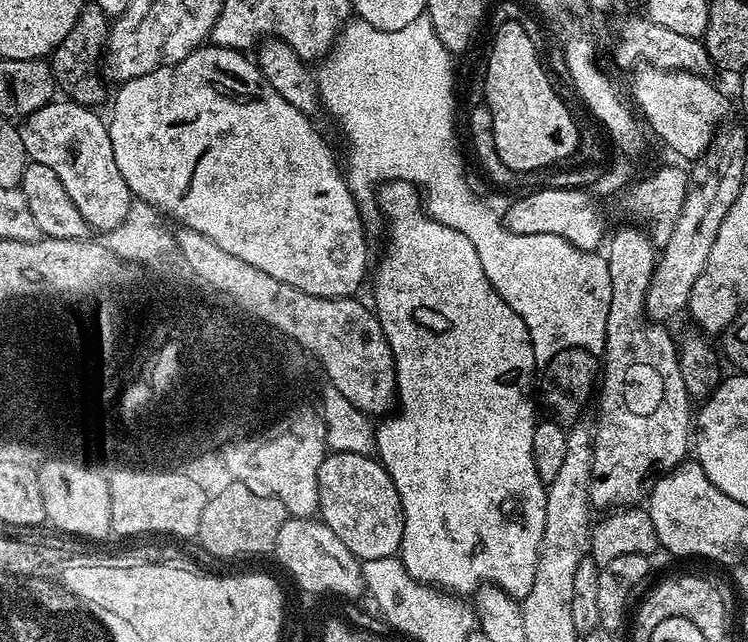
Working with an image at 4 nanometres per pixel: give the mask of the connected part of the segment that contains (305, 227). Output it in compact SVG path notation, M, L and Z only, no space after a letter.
M201 46L191 52L182 62L174 66L166 66L154 70L150 74L142 74L142 78L125 80L116 92L116 101L112 104L112 117L106 123L110 134L110 146L114 146L114 162L118 162L118 170L122 170L122 178L126 178L126 186L137 200L144 200L161 213L169 212L174 219L185 228L198 230L210 242L222 246L226 254L234 254L234 258L242 258L242 262L250 262L250 266L258 266L262 274L270 274L270 278L278 278L278 282L286 282L306 294L314 294L322 298L357 295L360 283L364 280L364 271L368 268L368 244L364 241L364 224L360 221L358 202L348 189L345 173L336 165L336 156L327 142L320 137L320 132L311 124L309 113L298 110L286 102L264 83L264 76L251 59L248 60L243 51L235 48L217 48Z

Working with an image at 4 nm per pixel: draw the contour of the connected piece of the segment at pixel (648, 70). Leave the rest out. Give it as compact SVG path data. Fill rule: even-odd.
M651 66L641 67L632 84L632 96L648 119L652 132L672 152L695 161L710 146L717 128L725 123L728 100L703 75L667 72Z

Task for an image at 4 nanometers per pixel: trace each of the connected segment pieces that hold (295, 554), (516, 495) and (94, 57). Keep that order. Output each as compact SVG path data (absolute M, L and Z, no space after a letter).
M289 518L285 520L282 530L278 530L278 538L274 549L274 556L280 559L280 564L296 579L296 584L308 594L327 594L333 592L336 596L364 596L365 587L361 561L346 546L342 546L342 538L334 534L334 530L327 528L316 518Z
M389 180L379 185L378 192L380 192L380 208L388 219L388 245L384 248L380 269L376 272L374 311L376 317L380 319L384 337L392 351L396 374L395 399L398 401L398 408L400 404L400 413L397 416L385 415L375 425L374 456L394 482L394 490L398 490L400 513L404 515L399 560L416 581L435 586L445 593L455 594L460 598L471 597L477 589L486 584L495 584L507 596L522 598L530 594L530 586L534 586L542 534L546 530L548 497L545 481L541 480L538 474L536 459L532 453L538 423L532 371L537 371L538 365L534 358L530 334L526 330L526 322L522 322L522 318L518 318L518 314L514 314L514 310L510 310L508 303L492 288L492 284L486 278L486 270L482 270L482 262L478 262L478 250L474 250L474 242L470 242L466 234L458 234L458 230L450 230L450 226L442 226L442 222L428 216L416 185L401 180Z
M85 3L78 18L74 18L74 26L70 26L70 34L62 38L62 42L52 53L50 63L56 86L67 99L89 106L100 106L96 104L103 102L106 80L102 75L102 53L108 42L109 27L110 17L96 3Z

